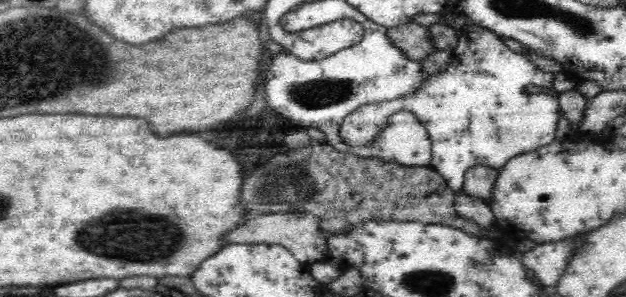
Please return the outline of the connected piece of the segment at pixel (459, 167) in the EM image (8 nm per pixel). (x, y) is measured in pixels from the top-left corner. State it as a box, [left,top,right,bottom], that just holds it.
[340,25,560,192]

